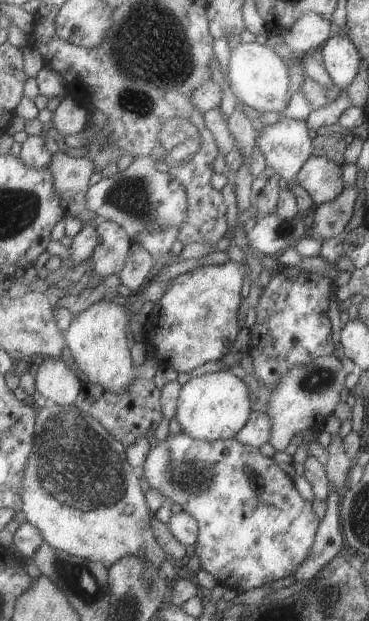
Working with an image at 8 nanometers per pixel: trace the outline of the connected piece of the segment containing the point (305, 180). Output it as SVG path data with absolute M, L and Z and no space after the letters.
M308 157L294 180L306 190L314 206L332 200L344 188L341 166L326 157Z

